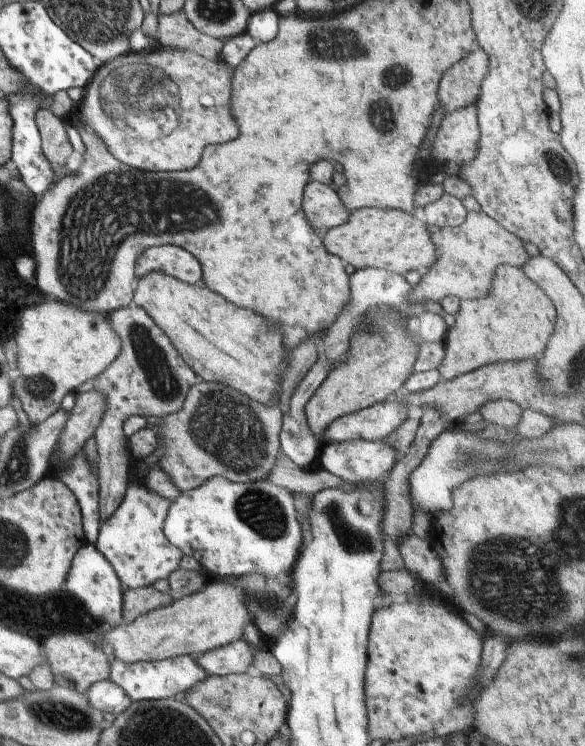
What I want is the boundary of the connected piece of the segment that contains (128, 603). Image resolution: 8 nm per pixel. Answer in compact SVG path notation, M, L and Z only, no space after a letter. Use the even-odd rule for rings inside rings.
M154 587L128 589L123 592L122 621L123 624L134 622L138 616L148 614L157 608L172 603L170 594L164 594Z

